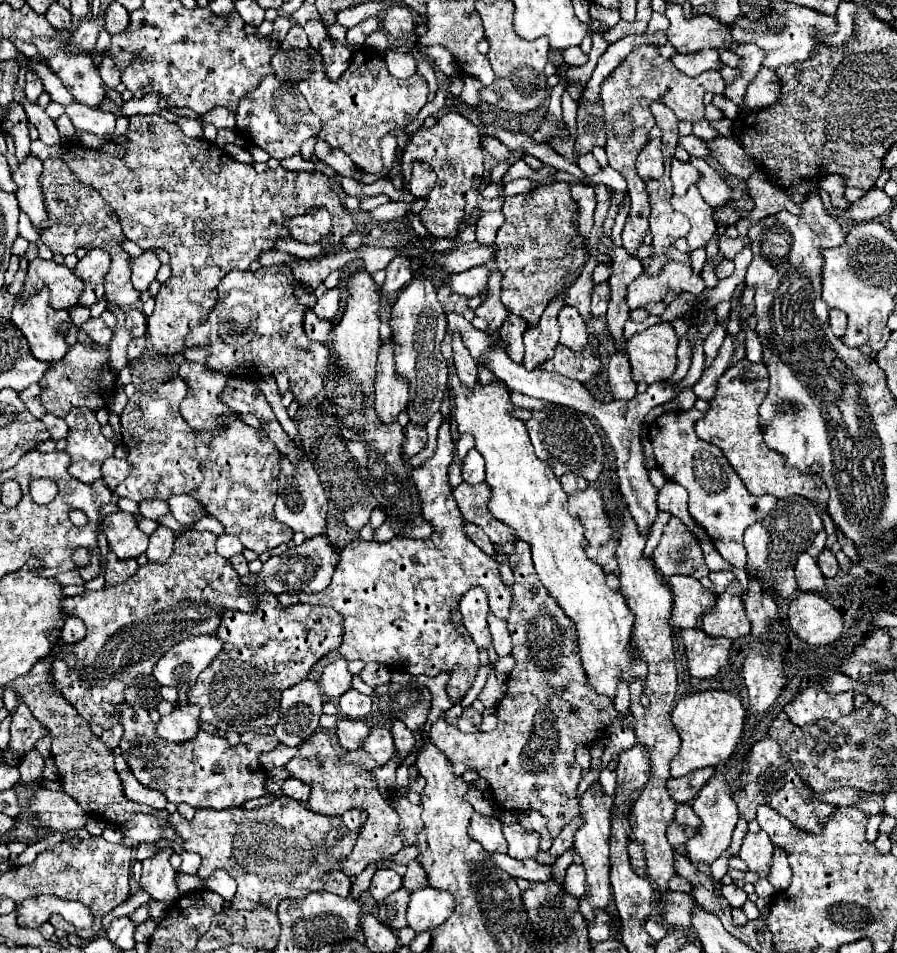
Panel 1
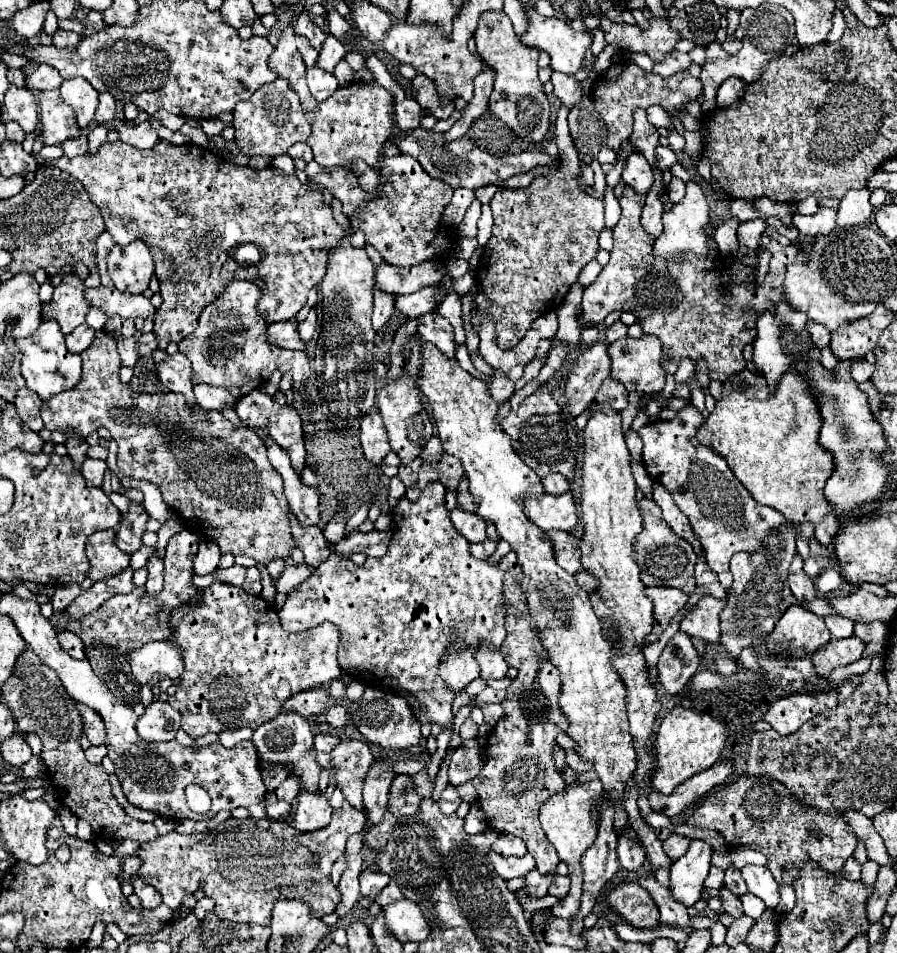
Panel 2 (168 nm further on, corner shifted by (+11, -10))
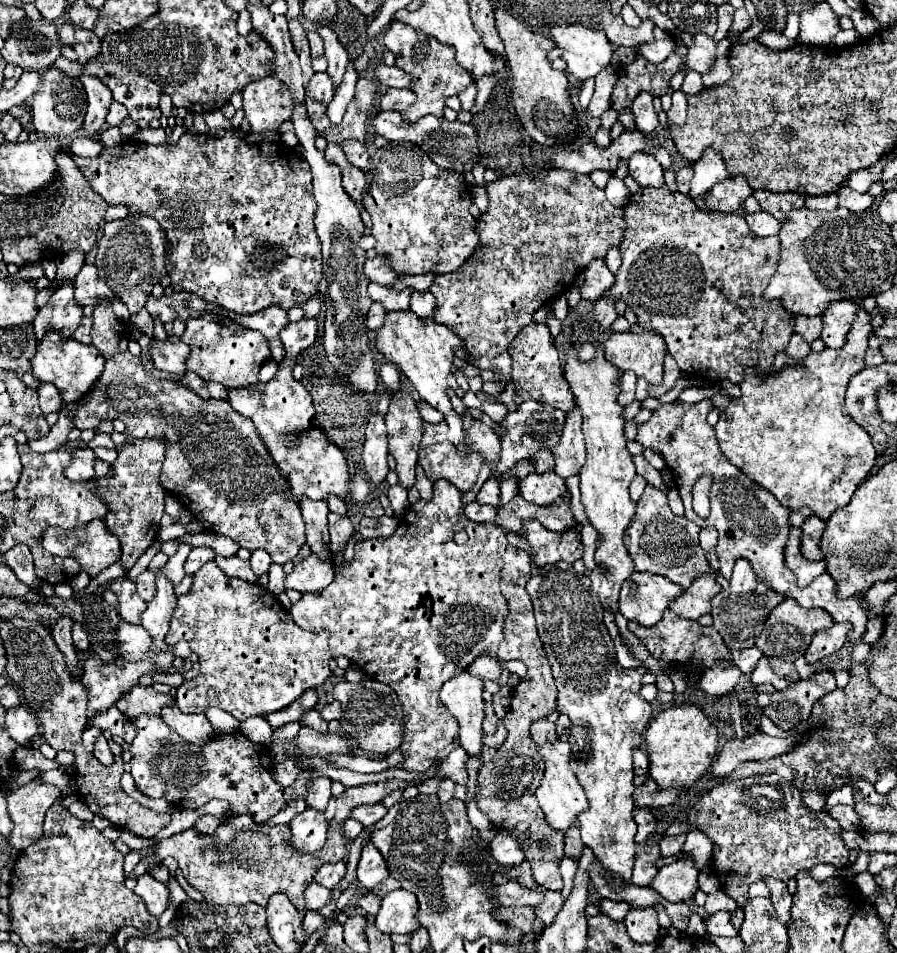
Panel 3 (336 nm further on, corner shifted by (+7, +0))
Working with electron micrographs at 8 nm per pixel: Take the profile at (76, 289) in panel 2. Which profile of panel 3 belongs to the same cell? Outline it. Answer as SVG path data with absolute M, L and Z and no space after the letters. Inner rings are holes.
M65 282L61 288L57 288L57 292L53 292L49 302L35 316L33 328L35 328L37 340L43 340L47 328L61 330L59 334L63 338L71 338L73 332L77 330L81 318L83 318L83 308L75 304L73 284Z

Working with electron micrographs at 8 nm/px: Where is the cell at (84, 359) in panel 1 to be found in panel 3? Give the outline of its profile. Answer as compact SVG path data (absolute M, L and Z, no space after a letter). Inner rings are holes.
M103 304L93 310L93 328L91 338L93 346L103 354L105 358L105 370L101 378L97 380L97 386L87 396L85 404L63 404L63 408L71 410L75 416L75 426L79 430L95 428L103 420L123 420L127 424L129 442L135 442L137 438L159 438L169 444L165 452L165 462L161 468L161 486L177 496L185 507L201 522L209 532L221 534L237 542L241 548L247 548L251 552L265 550L275 564L291 562L301 546L305 544L305 524L303 516L299 512L299 506L293 504L293 496L289 496L289 490L285 486L285 478L277 472L277 466L273 464L269 452L265 450L265 444L257 436L257 430L251 420L239 416L233 408L229 408L227 400L201 400L195 396L189 388L181 384L173 384L171 380L155 380L151 376L143 376L143 364L139 358L131 356L127 350L127 342L130 340L130 330L127 326L115 318L109 304Z

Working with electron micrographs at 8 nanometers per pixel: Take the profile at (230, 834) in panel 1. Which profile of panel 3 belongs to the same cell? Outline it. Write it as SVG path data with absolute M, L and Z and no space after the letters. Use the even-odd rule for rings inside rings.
M387 780L379 784L361 784L347 788L341 794L341 812L335 814L333 824L327 830L327 842L317 854L297 854L289 844L285 844L291 834L289 826L269 826L269 824L253 824L253 818L243 816L231 816L221 822L215 836L203 836L195 828L189 828L181 834L175 834L167 840L161 840L155 848L155 862L163 862L163 858L173 856L179 862L179 868L183 872L183 878L197 888L205 902L213 906L227 906L227 904L247 904L255 902L259 906L267 906L269 896L283 892L289 896L289 900L305 908L303 890L309 882L313 882L313 874L325 864L325 862L339 862L347 856L347 844L343 836L343 822L349 818L351 810L359 804L377 804L381 802L389 792L403 790L407 786L417 786L421 780L403 782L403 780Z

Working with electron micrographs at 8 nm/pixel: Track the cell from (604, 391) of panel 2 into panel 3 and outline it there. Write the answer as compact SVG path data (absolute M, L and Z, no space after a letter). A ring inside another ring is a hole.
M623 372L621 374L621 380L619 380L621 394L617 396L621 406L627 406L627 404L631 404L635 400L635 382L637 382L637 376L633 372Z

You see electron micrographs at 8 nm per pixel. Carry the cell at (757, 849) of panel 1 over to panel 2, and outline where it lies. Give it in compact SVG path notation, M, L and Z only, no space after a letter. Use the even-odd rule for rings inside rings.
M747 864L741 868L741 876L755 896L759 896L767 908L775 908L779 904L779 884L771 878L769 870L765 866L753 866Z

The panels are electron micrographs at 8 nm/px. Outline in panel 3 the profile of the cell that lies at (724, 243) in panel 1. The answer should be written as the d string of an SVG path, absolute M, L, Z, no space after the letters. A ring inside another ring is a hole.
M705 150L703 156L693 164L693 168L695 168L695 176L691 180L691 192L689 192L691 198L703 196L713 184L729 178L727 166L719 156L719 152L715 150Z

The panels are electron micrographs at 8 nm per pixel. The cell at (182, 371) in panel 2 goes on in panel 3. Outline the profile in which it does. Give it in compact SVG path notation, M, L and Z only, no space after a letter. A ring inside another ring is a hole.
M153 338L151 356L155 368L171 372L171 374L185 374L185 362L189 358L191 348L185 342L171 342L171 340L157 340Z

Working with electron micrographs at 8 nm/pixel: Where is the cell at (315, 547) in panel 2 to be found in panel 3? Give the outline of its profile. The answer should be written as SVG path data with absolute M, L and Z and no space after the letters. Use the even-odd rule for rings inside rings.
M315 554L305 558L303 562L295 564L295 570L287 576L287 588L295 588L297 592L321 592L327 588L335 578L333 564L317 560Z

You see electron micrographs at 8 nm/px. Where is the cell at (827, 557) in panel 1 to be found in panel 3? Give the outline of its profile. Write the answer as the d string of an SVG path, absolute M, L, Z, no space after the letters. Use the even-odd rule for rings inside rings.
M811 514L805 518L803 526L801 526L801 554L807 558L807 560L823 560L823 552L819 548L819 542L821 542L821 536L825 532L825 522Z

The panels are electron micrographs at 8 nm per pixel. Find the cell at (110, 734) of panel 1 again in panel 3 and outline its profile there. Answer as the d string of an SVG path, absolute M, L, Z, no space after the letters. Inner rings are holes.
M103 734L97 738L93 754L95 754L95 758L97 758L97 760L99 760L103 766L109 766L109 764L113 764L113 752L109 750L109 746L107 746L107 740L105 740L105 736L103 736Z

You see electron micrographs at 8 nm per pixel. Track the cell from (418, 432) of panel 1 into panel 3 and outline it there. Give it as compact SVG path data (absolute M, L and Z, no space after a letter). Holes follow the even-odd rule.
M417 466L417 484L415 484L415 488L419 490L421 498L425 498L425 500L433 498L433 482L425 476L425 472L423 472L421 466Z

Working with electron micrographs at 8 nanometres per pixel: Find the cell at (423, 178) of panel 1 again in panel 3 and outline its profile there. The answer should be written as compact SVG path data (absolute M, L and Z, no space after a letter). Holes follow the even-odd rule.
M387 142L383 150L377 150L369 162L371 186L363 196L363 206L371 214L375 236L375 252L389 260L397 274L449 274L455 272L473 254L479 234L473 228L475 218L469 214L471 192L459 172L437 166L417 144L409 142Z

